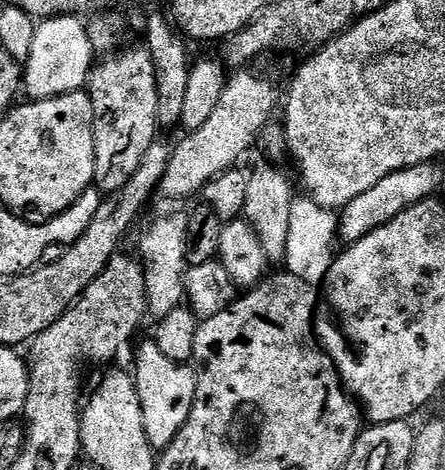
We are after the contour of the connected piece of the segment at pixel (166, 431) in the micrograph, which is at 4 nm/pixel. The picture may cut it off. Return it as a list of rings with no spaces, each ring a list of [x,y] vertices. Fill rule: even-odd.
[[[146,338],[138,348],[132,375],[134,389],[138,391],[140,398],[140,410],[144,414],[144,434],[148,434],[148,442],[155,450],[165,450],[174,441],[184,422],[188,422],[198,385],[195,369],[172,362],[172,358],[167,358],[160,346],[156,346],[154,339]]]

